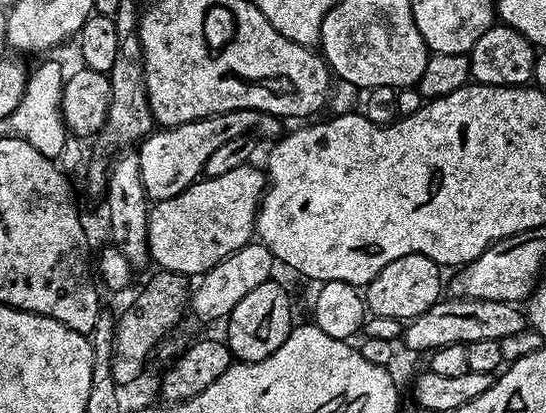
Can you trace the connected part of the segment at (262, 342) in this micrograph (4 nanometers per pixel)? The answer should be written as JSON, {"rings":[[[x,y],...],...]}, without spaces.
{"rings":[[[276,280],[263,282],[258,284],[258,288],[254,288],[254,292],[246,292],[246,296],[238,300],[238,304],[226,319],[226,325],[228,325],[226,341],[233,359],[242,362],[266,360],[266,356],[282,348],[286,336],[292,331],[294,325],[292,302]]]}

